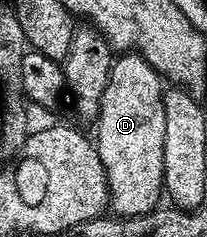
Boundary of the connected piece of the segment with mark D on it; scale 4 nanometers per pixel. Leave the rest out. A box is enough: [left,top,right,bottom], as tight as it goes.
[96,53,164,216]

